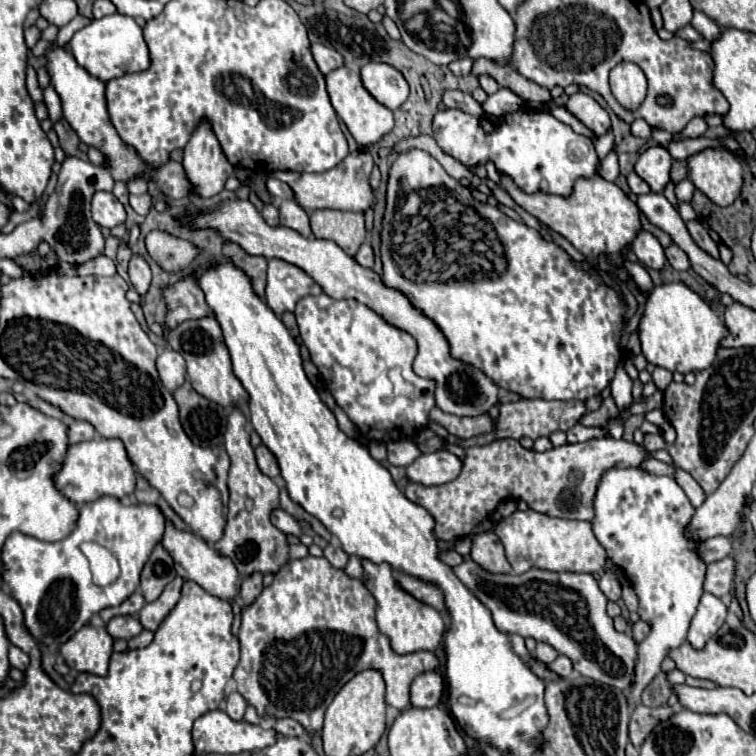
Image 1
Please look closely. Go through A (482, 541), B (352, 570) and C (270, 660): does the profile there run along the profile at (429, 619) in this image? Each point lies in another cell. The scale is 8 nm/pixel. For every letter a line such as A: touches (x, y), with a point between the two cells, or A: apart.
A: apart
B: touches (363, 568)
C: touches (384, 633)

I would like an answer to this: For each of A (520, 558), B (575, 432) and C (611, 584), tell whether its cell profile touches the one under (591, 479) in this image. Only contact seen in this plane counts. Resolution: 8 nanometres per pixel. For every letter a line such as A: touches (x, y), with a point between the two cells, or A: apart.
A: touches (558, 517)
B: touches (588, 439)
C: apart

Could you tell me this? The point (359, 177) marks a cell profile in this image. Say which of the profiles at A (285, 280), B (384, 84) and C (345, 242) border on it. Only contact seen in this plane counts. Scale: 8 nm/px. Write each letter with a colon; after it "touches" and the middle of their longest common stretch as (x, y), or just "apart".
A: apart
B: apart
C: touches (337, 209)

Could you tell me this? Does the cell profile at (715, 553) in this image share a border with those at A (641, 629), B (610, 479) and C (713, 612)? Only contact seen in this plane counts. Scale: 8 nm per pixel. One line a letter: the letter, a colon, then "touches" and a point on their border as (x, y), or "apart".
A: apart
B: touches (699, 555)
C: apart

